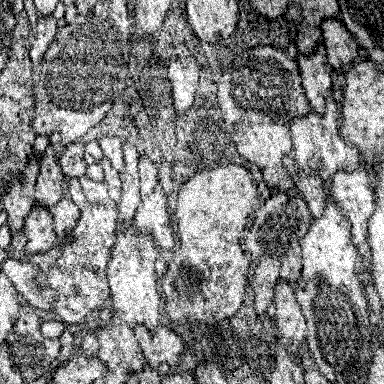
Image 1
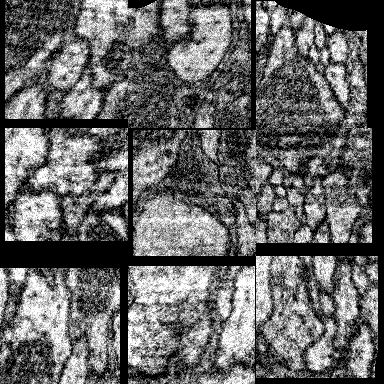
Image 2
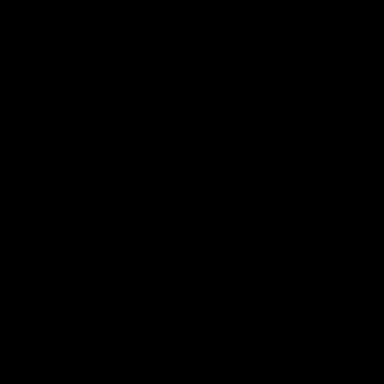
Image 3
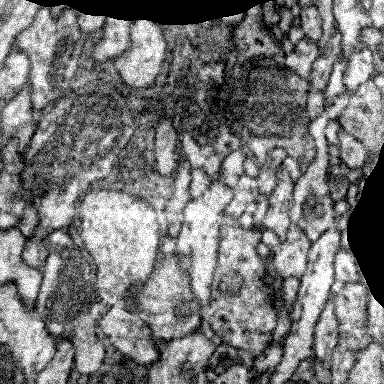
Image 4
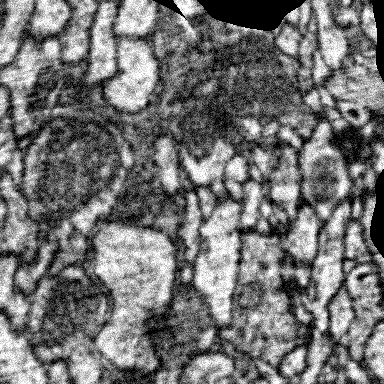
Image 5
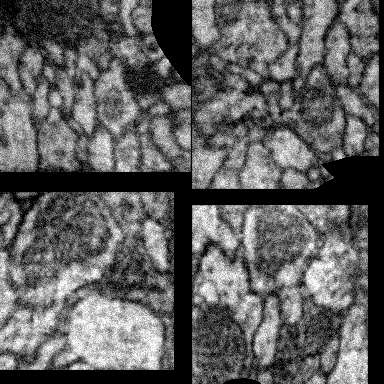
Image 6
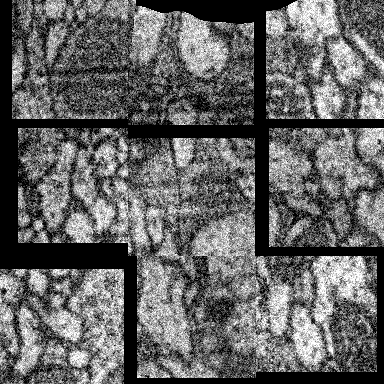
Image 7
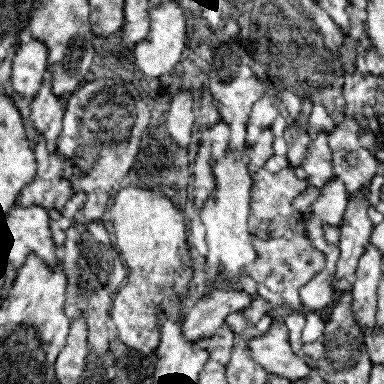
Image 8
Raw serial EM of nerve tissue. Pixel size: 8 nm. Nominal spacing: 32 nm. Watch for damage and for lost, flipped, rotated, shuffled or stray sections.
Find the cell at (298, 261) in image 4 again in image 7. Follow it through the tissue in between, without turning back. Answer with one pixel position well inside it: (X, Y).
(78, 228)

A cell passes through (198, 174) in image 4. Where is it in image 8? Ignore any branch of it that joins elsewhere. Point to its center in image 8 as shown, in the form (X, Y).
(220, 131)

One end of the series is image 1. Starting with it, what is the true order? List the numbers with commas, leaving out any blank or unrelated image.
1, 7, 2, 8, 6, 5, 4

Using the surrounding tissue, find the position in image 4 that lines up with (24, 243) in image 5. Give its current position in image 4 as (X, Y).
(12, 201)

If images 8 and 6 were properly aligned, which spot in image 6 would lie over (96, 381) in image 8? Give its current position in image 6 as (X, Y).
(288, 349)

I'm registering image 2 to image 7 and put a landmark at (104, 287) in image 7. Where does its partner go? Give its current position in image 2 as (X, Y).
(291, 304)

